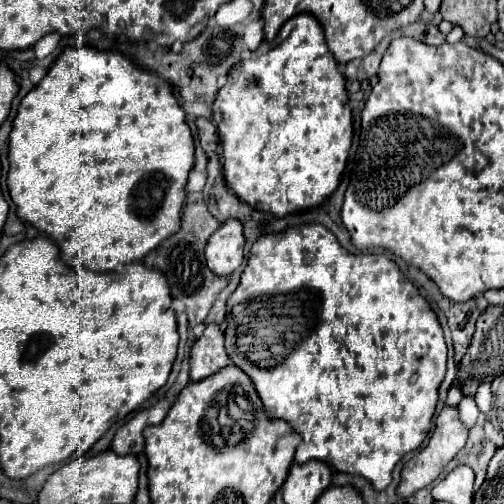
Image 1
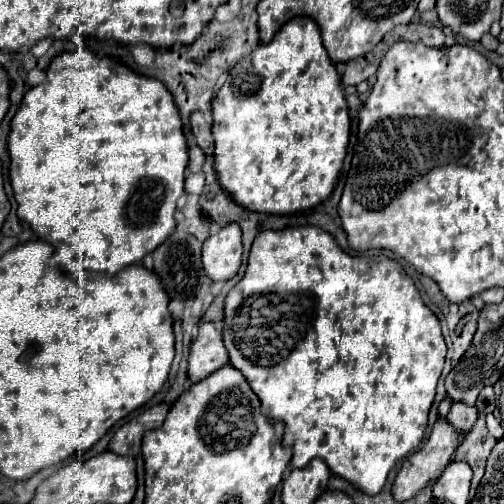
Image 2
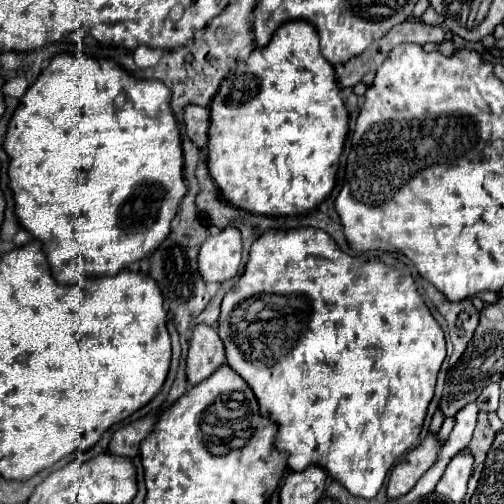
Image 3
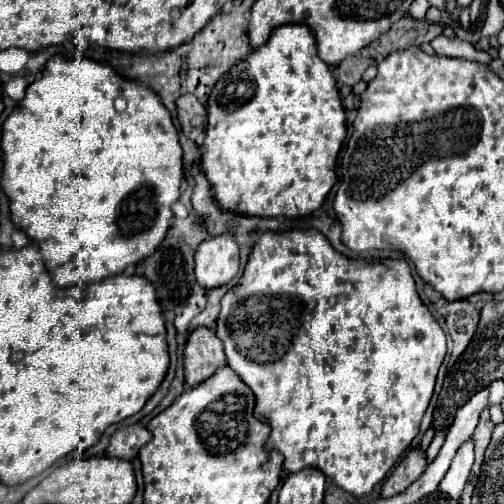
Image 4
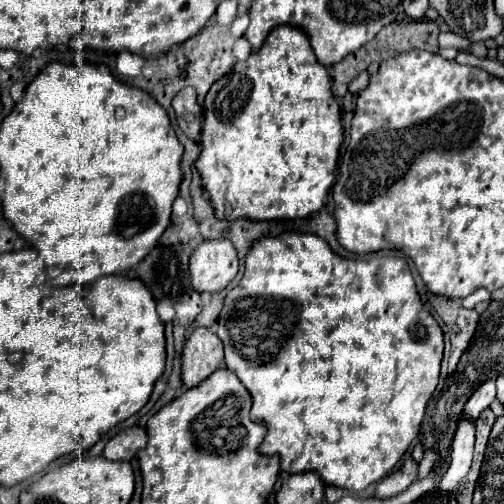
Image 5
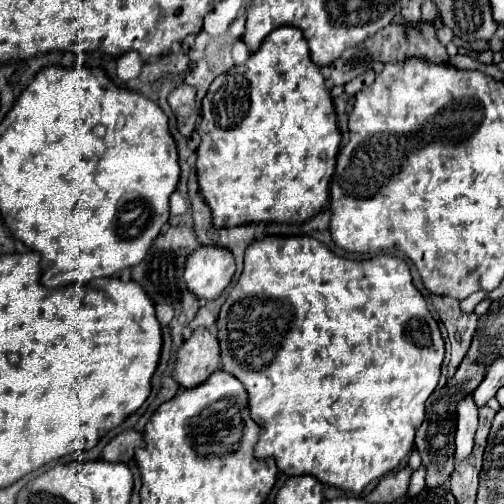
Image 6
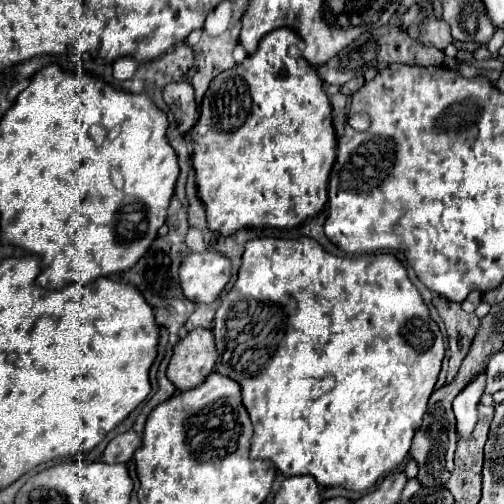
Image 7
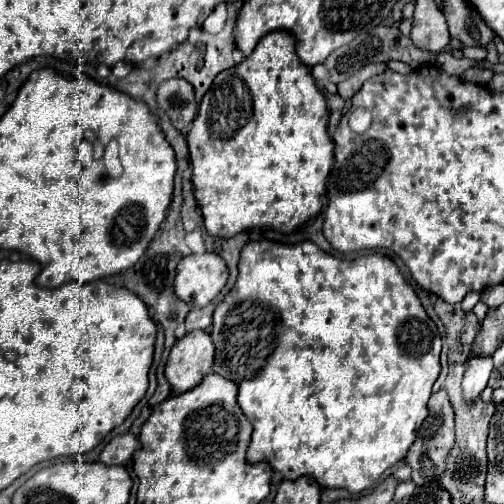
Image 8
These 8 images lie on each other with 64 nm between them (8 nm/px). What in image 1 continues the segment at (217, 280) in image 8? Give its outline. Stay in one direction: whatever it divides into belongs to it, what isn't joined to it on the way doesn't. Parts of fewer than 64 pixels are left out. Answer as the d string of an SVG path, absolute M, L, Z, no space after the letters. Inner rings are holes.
M228 220L206 242L206 266L216 276L230 276L242 266L244 260L244 234L240 220Z

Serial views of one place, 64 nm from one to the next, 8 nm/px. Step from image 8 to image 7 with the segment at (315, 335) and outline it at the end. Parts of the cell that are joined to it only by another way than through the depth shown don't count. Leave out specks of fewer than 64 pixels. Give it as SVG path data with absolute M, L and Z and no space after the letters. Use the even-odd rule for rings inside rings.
M256 238L250 240L242 254L242 264L238 280L216 310L214 318L214 338L218 348L216 372L236 380L242 386L242 404L254 424L250 458L272 460L274 466L284 476L310 474L320 486L342 486L352 492L362 492L372 488L380 476L394 470L408 454L416 430L422 426L426 414L428 398L440 374L440 364L444 358L444 342L438 324L430 318L428 308L416 290L416 286L402 276L406 268L392 254L366 254L360 258L338 258L328 254L316 240L280 240L280 238Z

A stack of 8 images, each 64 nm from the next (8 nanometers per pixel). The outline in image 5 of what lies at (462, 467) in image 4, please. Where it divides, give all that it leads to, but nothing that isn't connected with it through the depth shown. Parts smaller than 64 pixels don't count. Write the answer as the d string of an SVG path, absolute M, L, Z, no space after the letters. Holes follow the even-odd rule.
M462 416L452 444L452 462L440 480L440 488L444 488L446 492L456 490L460 480L470 470L472 454L474 454L474 420L470 416Z

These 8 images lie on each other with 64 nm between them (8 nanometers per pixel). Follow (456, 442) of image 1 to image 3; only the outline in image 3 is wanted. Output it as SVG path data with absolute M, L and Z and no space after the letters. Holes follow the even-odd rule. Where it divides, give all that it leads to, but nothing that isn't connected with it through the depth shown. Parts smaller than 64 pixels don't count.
M436 434L426 436L418 446L414 446L414 450L410 450L392 470L386 488L388 498L392 500L408 492L408 488L412 488L412 484L416 484L416 480L432 466L432 460L436 460L436 452L440 452L440 448L442 444Z

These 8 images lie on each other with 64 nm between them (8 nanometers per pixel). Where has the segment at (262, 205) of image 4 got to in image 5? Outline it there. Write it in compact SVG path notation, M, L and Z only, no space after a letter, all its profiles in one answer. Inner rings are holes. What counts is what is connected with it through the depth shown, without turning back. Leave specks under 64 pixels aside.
M280 26L268 34L268 38L264 40L264 44L258 52L250 54L244 70L232 68L222 78L218 78L212 84L212 88L208 90L206 100L204 100L202 152L200 152L200 158L196 160L196 168L202 176L202 186L208 192L210 202L214 206L214 214L220 220L240 220L240 218L246 218L246 220L294 220L294 218L306 218L312 212L318 212L326 202L326 196L334 184L334 172L336 172L336 162L338 162L342 140L344 140L344 134L342 134L342 124L340 124L340 106L332 94L332 80L330 80L326 68L316 60L314 52L308 44L308 36L304 36L304 30L300 30L296 26Z

